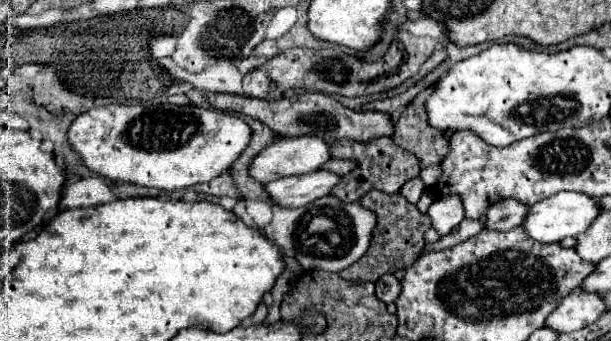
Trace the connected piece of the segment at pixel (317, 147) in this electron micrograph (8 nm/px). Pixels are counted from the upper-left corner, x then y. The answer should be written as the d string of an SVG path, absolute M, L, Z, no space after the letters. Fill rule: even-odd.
M297 136L291 140L275 140L271 146L267 146L253 162L251 162L251 176L259 180L261 184L273 182L283 176L295 176L295 174L307 174L319 170L327 160L331 160L331 148L333 142L321 138L321 136Z

